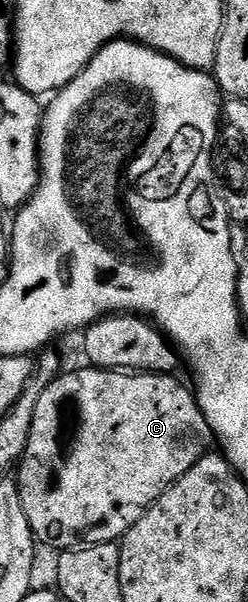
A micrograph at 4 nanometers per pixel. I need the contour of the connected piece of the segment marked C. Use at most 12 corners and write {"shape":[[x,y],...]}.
{"shape":[[174,376],[50,381],[17,466],[36,542],[118,542],[209,452]]}

